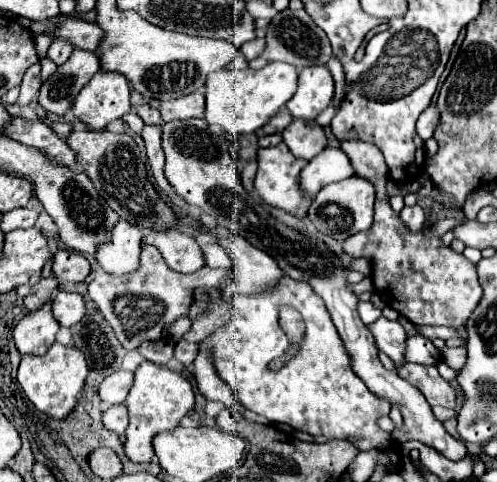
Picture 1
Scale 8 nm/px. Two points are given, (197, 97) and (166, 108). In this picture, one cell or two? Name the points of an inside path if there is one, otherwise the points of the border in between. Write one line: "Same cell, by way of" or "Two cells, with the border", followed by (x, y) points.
Same cell, by way of (185, 110)

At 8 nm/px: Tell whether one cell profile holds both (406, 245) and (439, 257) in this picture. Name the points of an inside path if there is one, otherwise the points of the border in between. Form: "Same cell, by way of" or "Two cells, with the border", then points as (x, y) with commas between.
Same cell, by way of (421, 258)

